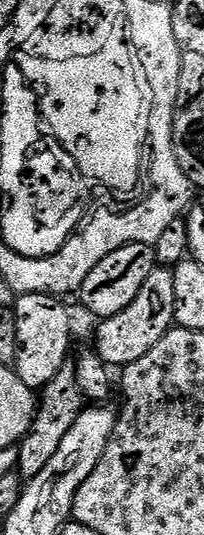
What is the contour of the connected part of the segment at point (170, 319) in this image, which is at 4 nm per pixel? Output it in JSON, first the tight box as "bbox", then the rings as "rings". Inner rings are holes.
{"bbox":[93,267,176,367],"rings":[[[156,267],[144,287],[140,287],[140,295],[111,317],[103,317],[97,322],[98,338],[95,339],[93,348],[103,364],[109,367],[125,367],[144,359],[169,329],[175,328],[174,312],[176,311],[176,290],[174,274],[169,268]]]}

